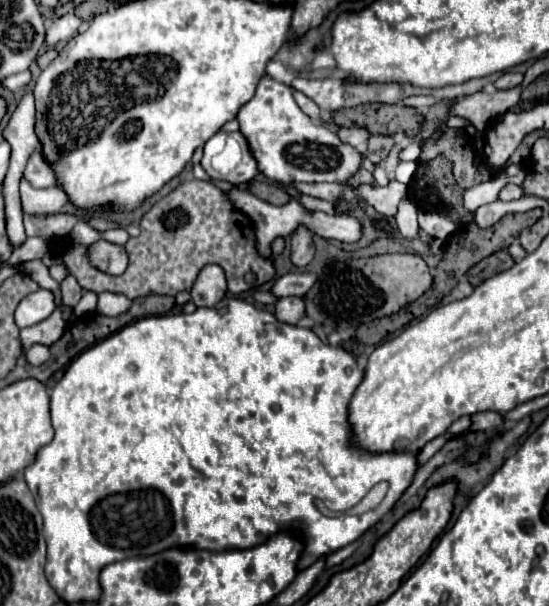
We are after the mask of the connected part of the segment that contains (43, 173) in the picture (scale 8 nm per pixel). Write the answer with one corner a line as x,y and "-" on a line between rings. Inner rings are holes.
36,149
36,151
30,155
28,165
26,165
26,169
24,169
24,175
26,175
26,179
30,181
30,185
36,187
36,189
54,187
54,185
58,183
56,173
54,173
54,167
44,159
42,149

